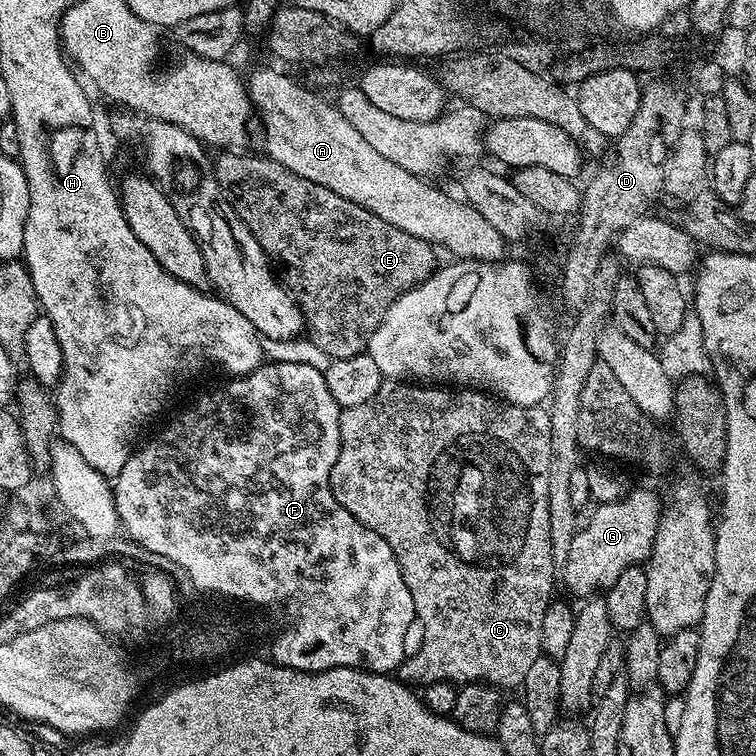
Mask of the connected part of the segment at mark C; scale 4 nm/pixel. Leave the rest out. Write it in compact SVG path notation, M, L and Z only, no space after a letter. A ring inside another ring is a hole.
M385 379L380 385L380 389L374 394L374 398L370 398L366 402L362 402L358 406L350 406L349 408L340 409L340 421L338 422L338 430L340 431L340 449L338 450L338 458L334 461L334 470L330 470L330 486L332 487L334 498L342 505L357 522L362 526L368 527L376 534L380 534L382 538L389 543L392 548L397 564L400 568L400 574L404 578L404 583L412 602L414 602L414 610L416 611L415 619L422 622L422 627L426 630L426 638L422 638L422 652L414 654L410 658L404 659L398 669L399 679L403 680L405 684L414 686L420 680L420 672L424 672L424 668L428 668L428 672L440 672L440 676L446 677L446 682L457 686L465 684L490 684L494 688L507 690L507 688L514 688L514 690L521 687L521 681L524 681L526 674L529 673L531 662L537 659L542 654L542 618L546 618L546 610L549 604L554 599L552 593L552 583L557 583L558 580L558 566L552 561L551 556L551 542L550 542L550 511L547 510L547 478L549 477L550 465L550 418L549 409L544 406L537 406L535 408L520 408L516 404L505 404L496 398L489 398L483 392L477 392L475 389L461 389L449 388L446 386L421 386L416 382L405 382L402 380ZM416 664L420 664L420 672L408 672L408 668L416 668Z

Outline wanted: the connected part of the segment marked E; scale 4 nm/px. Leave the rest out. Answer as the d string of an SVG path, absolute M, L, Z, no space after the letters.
M244 150L221 151L217 155L220 157L215 157L214 160L216 181L224 191L224 199L238 214L238 218L242 218L242 222L246 222L250 234L254 234L254 238L258 240L258 246L262 246L262 250L268 256L269 261L278 268L280 264L281 269L279 268L279 271L282 273L282 283L291 292L296 303L300 305L300 312L304 316L307 339L312 340L313 344L318 346L318 350L329 361L354 358L358 354L367 352L370 338L374 334L376 327L382 322L386 310L390 310L390 306L399 296L406 294L412 288L416 288L422 282L426 282L432 276L432 273L436 271L438 267L438 261L436 261L437 249L433 245L426 243L422 238L414 238L414 234L406 234L406 230L398 230L398 226L390 226L390 222L378 218L378 214L374 214L362 206L334 194L334 190L326 190L326 186L318 186L318 182L310 182L306 178L286 170L278 162L269 160L267 156L263 154L247 156L246 153L247 151Z

